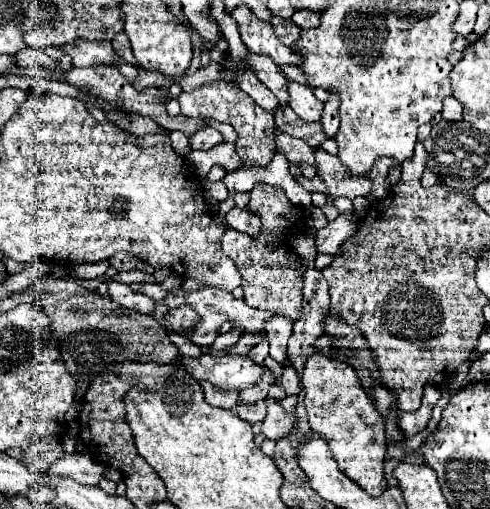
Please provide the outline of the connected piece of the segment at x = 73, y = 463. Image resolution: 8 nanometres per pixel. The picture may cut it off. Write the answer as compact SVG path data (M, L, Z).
M67 454L65 458L57 460L49 472L53 472L53 476L69 476L73 480L77 480L77 484L93 484L99 486L101 476L103 476L103 464L95 462L91 456L87 454Z

